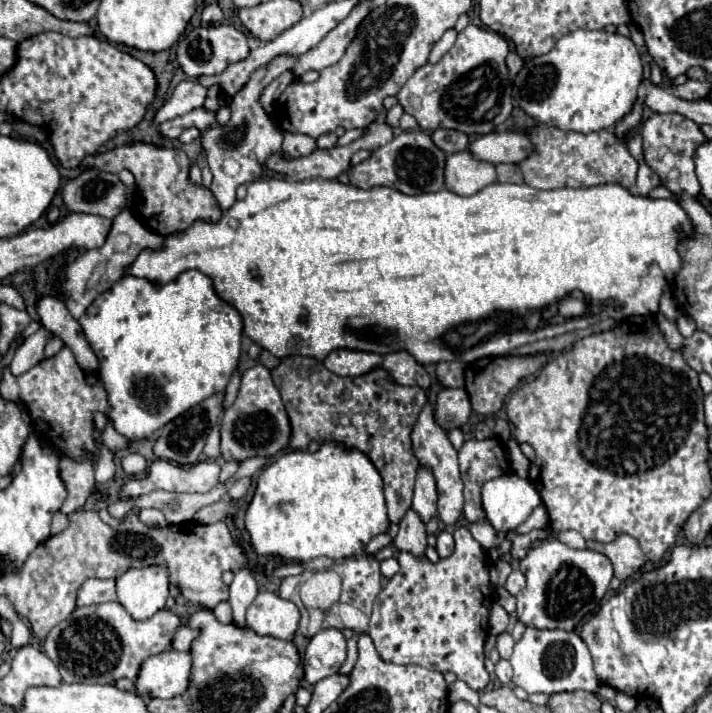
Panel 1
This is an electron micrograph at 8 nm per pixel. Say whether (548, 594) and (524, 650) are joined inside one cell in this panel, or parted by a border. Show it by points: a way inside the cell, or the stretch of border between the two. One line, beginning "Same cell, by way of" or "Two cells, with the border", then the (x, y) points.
Two cells, with the border (527, 627), (537, 629), (560, 628), (560, 630), (566, 630), (566, 632), (573, 632), (575, 630), (578, 630)

